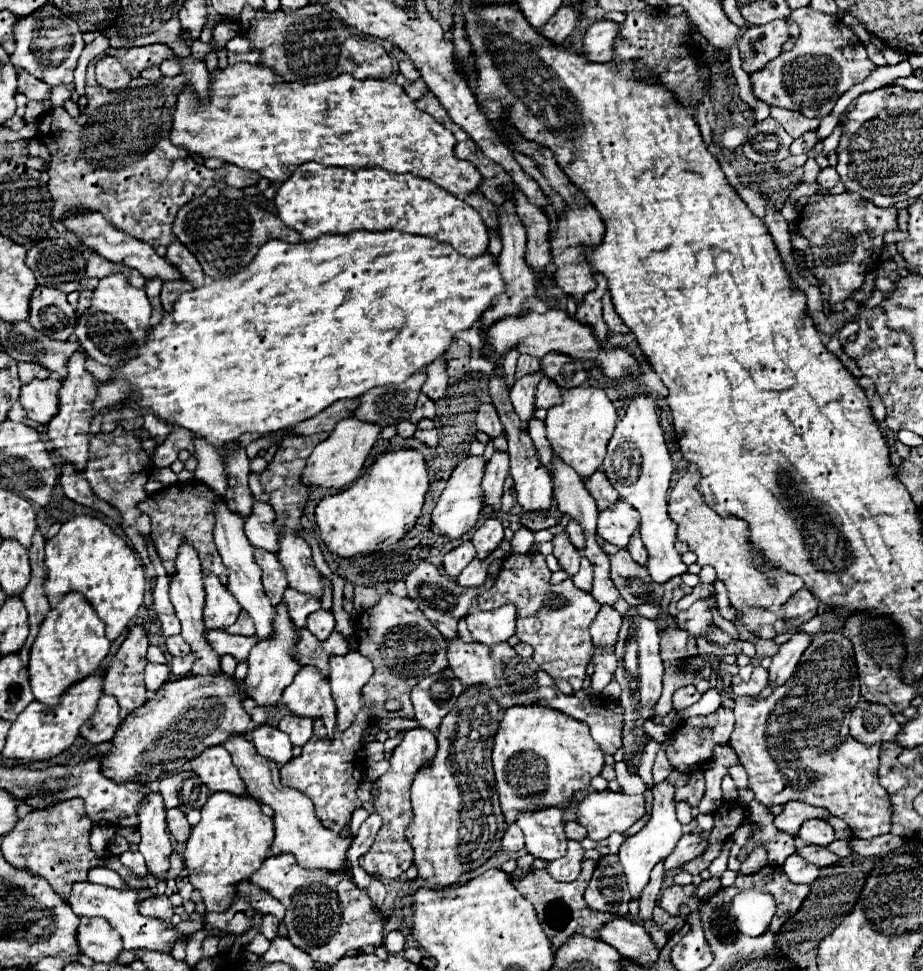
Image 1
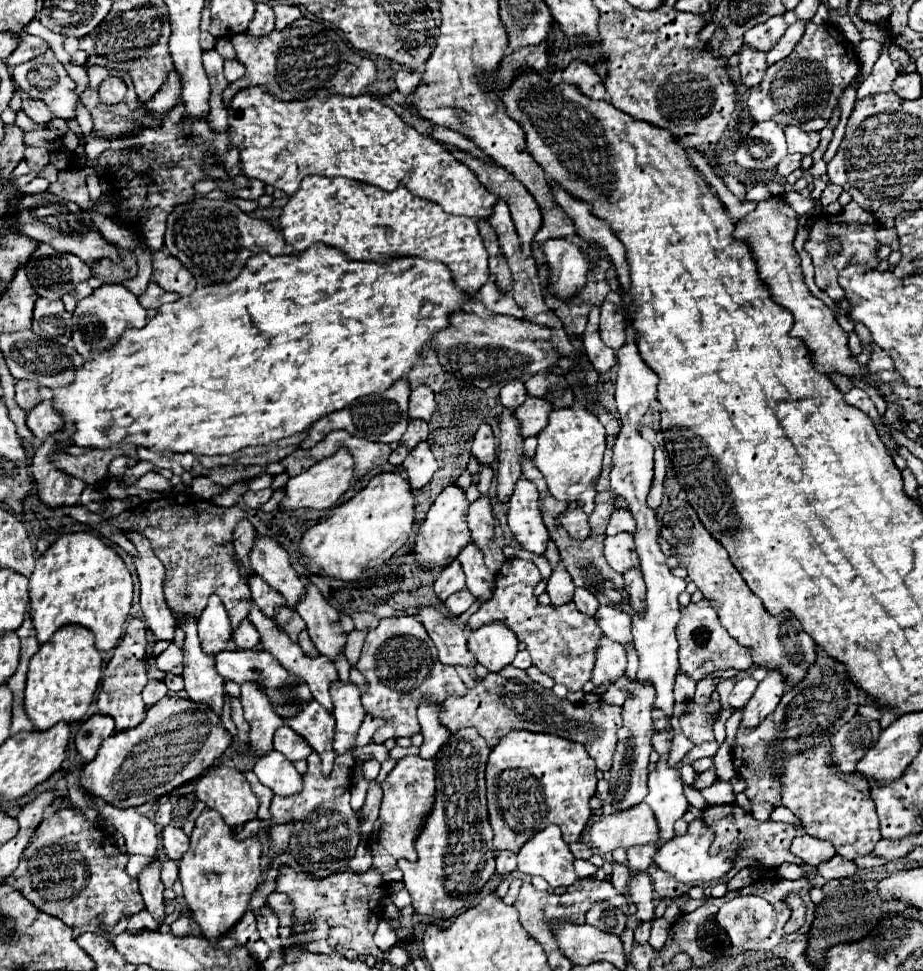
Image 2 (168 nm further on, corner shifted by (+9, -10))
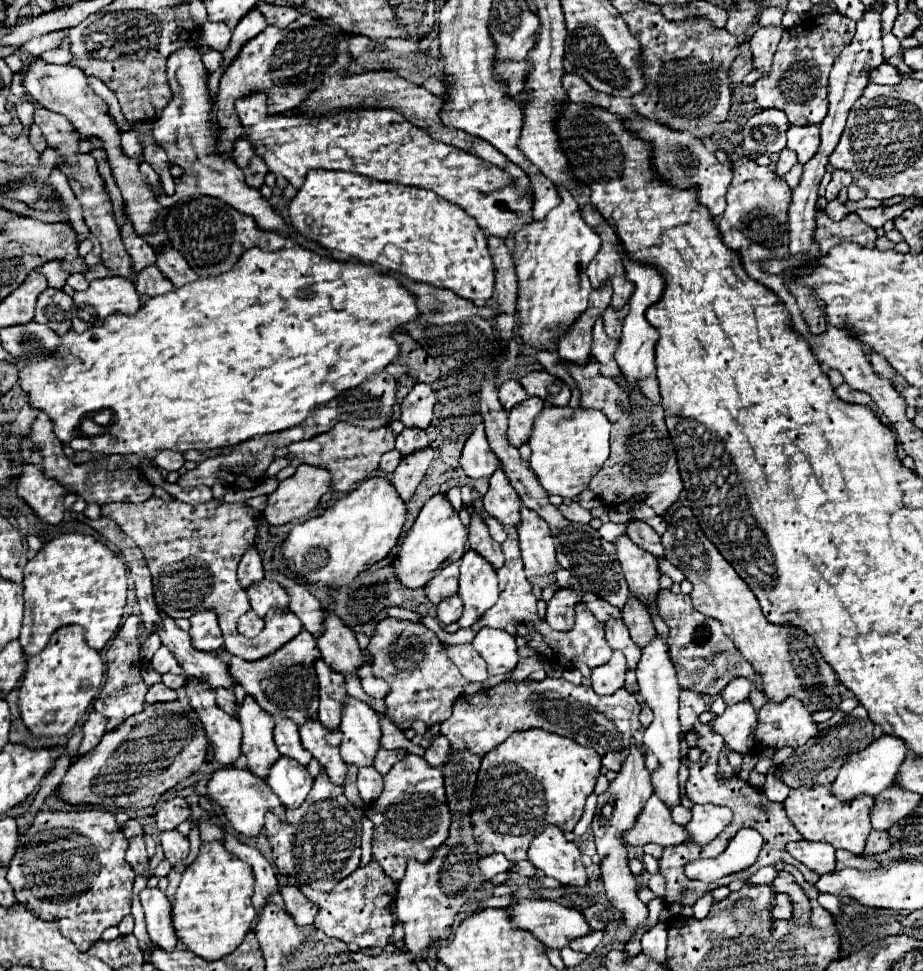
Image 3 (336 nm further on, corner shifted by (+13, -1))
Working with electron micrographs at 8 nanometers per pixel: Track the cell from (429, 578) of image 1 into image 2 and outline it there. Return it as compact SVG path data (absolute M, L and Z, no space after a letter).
M420 608L418 616L428 630L432 642L436 644L442 664L474 670L478 660L466 646L466 632L462 626L458 626L452 618L446 618L436 608Z

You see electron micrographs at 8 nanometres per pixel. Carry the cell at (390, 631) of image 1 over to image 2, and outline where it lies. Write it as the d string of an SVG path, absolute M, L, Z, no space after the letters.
M414 616L382 618L380 626L368 632L358 670L368 680L368 692L362 696L364 710L386 720L386 724L374 734L374 742L378 744L384 744L388 738L414 736L420 732L416 710L422 698L432 704L442 704L448 696L464 696L468 690L456 674L456 668L444 666L438 660L434 642Z

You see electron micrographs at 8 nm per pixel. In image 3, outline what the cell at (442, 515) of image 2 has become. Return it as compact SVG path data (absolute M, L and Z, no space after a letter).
M438 493L438 495L430 497L424 503L424 507L420 509L414 525L410 527L410 531L404 537L404 543L396 555L394 567L396 567L396 575L398 575L400 583L410 589L424 587L444 563L460 559L460 555L466 551L466 537L468 537L468 529L462 525L458 511L450 505L446 495Z

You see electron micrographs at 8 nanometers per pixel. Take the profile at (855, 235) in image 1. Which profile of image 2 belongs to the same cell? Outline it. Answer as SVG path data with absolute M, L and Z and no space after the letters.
M850 202L848 206L844 206L844 210L836 216L818 216L816 222L812 224L810 240L806 242L804 250L812 256L818 288L824 290L832 300L844 298L844 292L840 290L840 286L836 282L838 272L844 266L848 266L848 264L862 264L868 268L878 266L880 242L876 240L876 230L878 230L876 218L872 214L860 210L860 206L856 206L856 202Z

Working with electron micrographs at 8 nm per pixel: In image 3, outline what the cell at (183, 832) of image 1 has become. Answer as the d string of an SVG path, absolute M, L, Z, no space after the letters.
M170 829L170 831L162 831L160 833L160 843L164 849L166 859L174 865L178 859L184 859L190 851L190 841L188 837L184 837L180 831Z

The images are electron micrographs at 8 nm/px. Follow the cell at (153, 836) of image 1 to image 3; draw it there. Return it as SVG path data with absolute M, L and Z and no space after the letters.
M158 887L142 889L140 901L144 907L150 939L158 947L172 951L176 947L176 931L172 925L172 903Z

